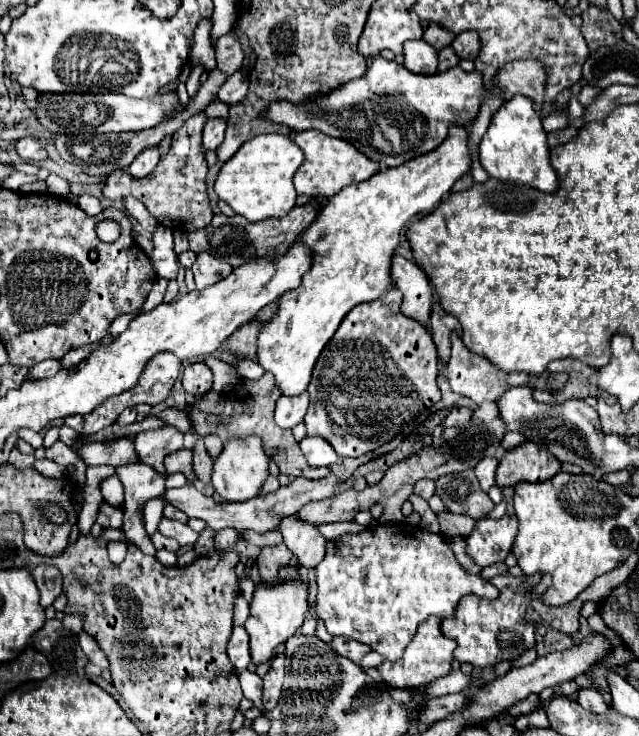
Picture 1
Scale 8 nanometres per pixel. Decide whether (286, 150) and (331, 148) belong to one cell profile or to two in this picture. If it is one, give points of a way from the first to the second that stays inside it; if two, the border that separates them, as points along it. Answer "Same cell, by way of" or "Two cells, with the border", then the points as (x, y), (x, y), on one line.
Two cells, with the border (293, 137), (295, 145), (298, 145), (299, 149), (304, 153), (303, 164), (293, 177), (293, 183), (298, 194)

